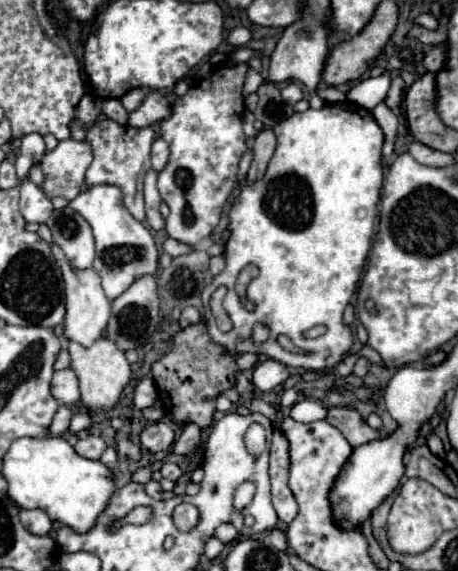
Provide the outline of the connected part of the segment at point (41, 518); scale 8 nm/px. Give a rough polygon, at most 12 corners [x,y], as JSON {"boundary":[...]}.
{"boundary":[[20,508],[22,524],[34,534],[48,534],[52,520],[44,510]]}

